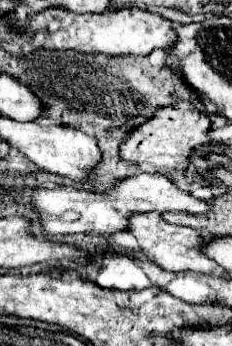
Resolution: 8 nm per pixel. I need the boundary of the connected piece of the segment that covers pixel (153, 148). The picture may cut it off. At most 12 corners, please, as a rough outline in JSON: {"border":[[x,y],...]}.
{"border":[[191,102],[161,108],[135,128],[121,158],[151,164],[193,192],[213,180],[189,154],[215,144]]}

